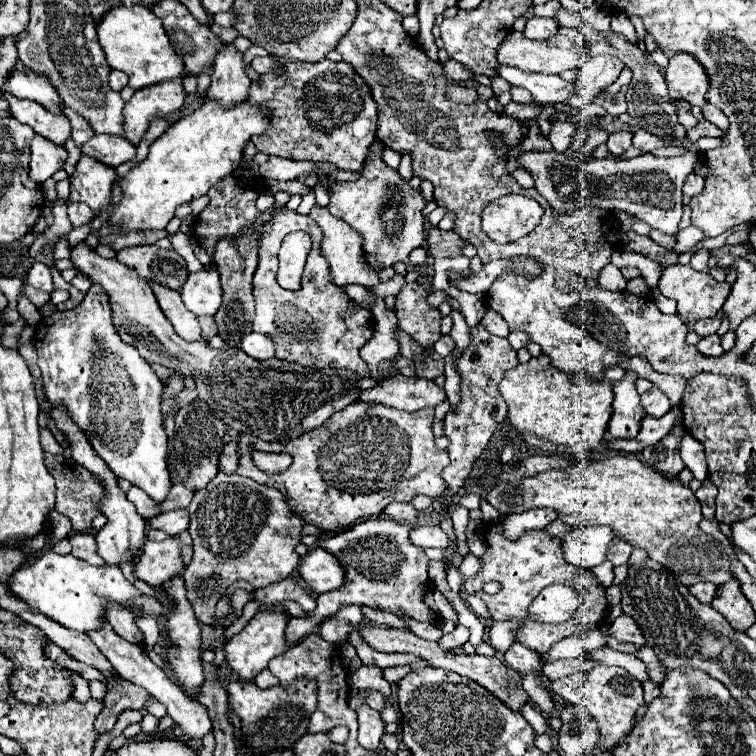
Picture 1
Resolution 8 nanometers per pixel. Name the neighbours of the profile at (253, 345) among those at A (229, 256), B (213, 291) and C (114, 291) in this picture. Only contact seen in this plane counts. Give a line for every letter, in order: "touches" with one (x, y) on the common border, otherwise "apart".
A: touches (244, 337)
B: apart
C: touches (254, 357)

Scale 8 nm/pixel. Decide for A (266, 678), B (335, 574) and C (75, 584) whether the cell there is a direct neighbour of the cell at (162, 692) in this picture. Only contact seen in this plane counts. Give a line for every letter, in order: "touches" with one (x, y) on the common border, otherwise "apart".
A: apart
B: apart
C: touches (97, 627)

